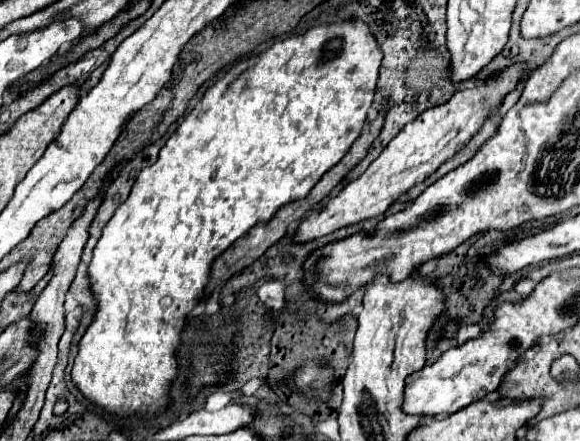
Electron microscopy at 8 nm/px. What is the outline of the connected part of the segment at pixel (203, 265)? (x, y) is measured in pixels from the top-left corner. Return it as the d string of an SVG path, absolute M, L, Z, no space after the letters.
M346 20L342 24L318 24L318 26L308 28L304 34L294 34L290 38L274 42L268 50L260 52L252 60L236 62L234 66L230 66L230 70L222 78L218 78L204 92L202 100L184 116L182 124L174 130L174 134L162 146L156 164L144 168L138 174L128 200L118 206L118 210L114 212L114 216L110 218L106 228L102 230L102 238L98 240L98 244L94 248L94 256L92 256L88 272L90 272L90 284L92 284L94 296L98 300L98 312L96 312L90 328L86 330L84 338L80 340L80 350L78 350L74 368L72 368L74 384L80 388L80 392L90 402L104 406L112 412L126 412L126 414L128 412L156 412L166 406L170 382L176 376L176 368L178 368L176 348L180 342L180 330L184 326L186 314L202 302L200 296L204 294L204 288L208 284L212 262L222 252L226 252L238 238L242 238L252 226L256 226L258 222L268 222L280 206L288 204L290 200L294 202L294 200L306 198L308 192L314 188L314 184L346 156L346 152L350 150L354 140L362 134L368 108L372 106L380 62L382 62L380 44L376 42L368 24L364 24L362 20Z

